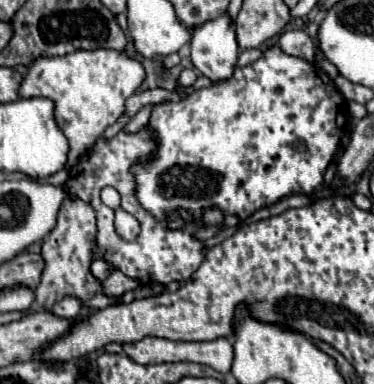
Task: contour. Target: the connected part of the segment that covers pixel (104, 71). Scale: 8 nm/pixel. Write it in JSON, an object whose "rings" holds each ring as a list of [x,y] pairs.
{"rings":[[[112,49],[74,51],[62,57],[40,57],[30,65],[30,71],[24,75],[24,81],[20,85],[20,97],[52,99],[56,105],[56,123],[70,141],[66,167],[49,178],[50,184],[65,184],[78,157],[104,133],[106,127],[118,121],[118,117],[124,113],[126,99],[138,91],[144,79],[146,71],[138,59]]]}

